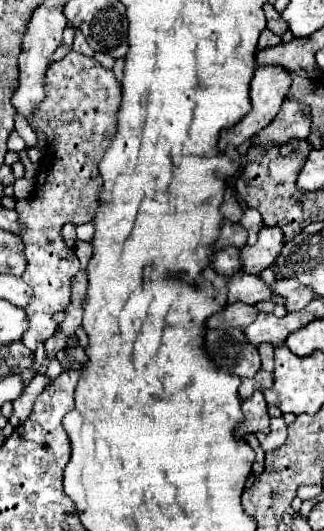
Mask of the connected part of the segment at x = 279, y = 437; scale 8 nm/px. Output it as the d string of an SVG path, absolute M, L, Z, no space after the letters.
M282 417L272 419L272 431L268 435L256 433L256 437L258 437L258 441L260 441L260 445L262 445L264 451L278 449L286 441L286 423L284 423L284 419Z

